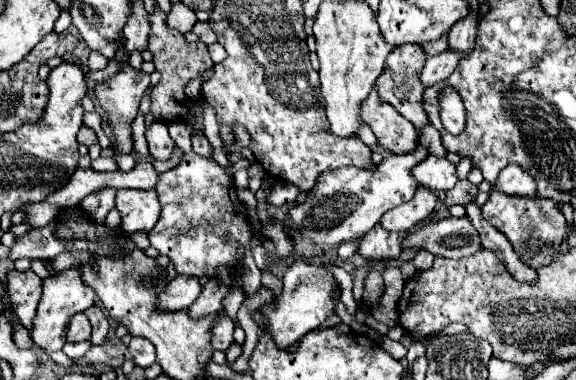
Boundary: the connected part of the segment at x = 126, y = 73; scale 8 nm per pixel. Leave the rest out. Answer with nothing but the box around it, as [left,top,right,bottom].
[94,42,150,154]

